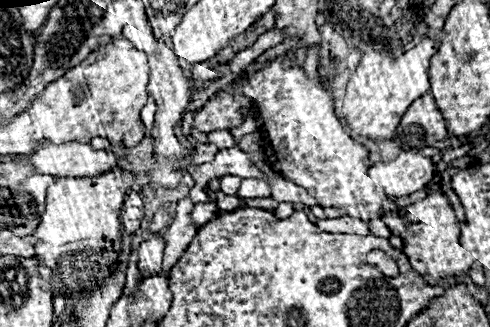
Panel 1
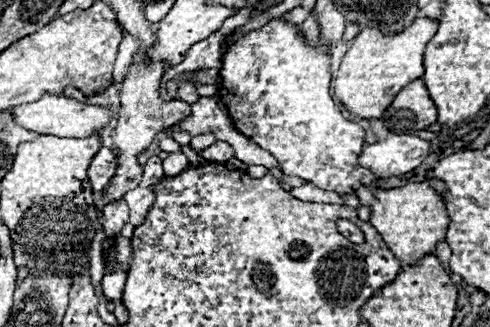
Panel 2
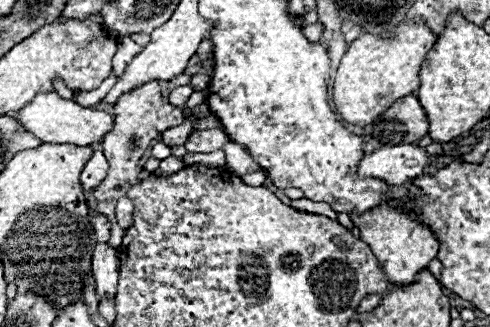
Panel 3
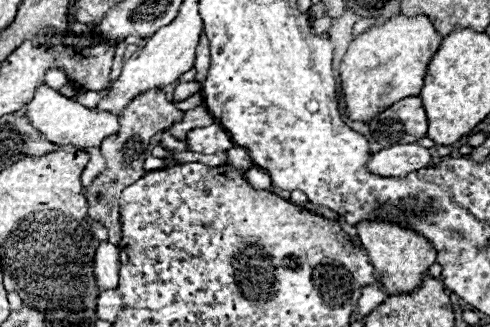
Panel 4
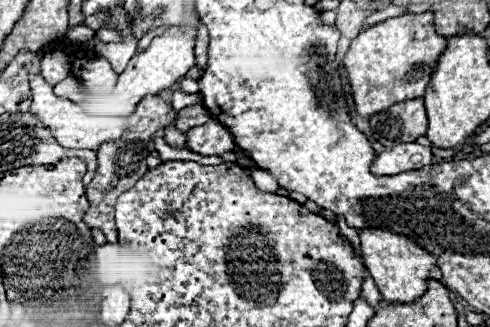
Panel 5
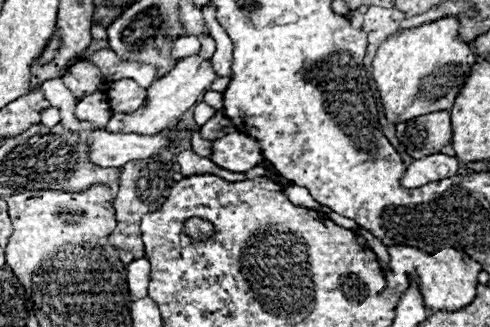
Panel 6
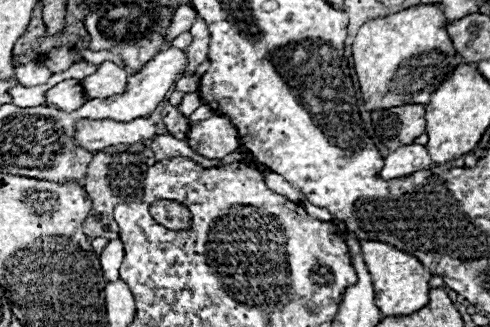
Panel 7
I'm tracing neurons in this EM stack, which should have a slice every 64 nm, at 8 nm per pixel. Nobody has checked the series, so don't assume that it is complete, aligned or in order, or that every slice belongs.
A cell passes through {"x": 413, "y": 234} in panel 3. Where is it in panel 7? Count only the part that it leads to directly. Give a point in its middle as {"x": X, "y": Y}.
{"x": 402, "y": 286}

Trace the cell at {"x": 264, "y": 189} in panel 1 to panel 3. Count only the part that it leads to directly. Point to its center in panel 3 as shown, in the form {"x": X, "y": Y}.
{"x": 214, "y": 160}

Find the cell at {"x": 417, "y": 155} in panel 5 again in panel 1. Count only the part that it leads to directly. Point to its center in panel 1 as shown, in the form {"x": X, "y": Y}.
{"x": 410, "y": 172}

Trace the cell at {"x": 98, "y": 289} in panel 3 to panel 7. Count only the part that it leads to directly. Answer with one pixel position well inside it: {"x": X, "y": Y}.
{"x": 112, "y": 258}

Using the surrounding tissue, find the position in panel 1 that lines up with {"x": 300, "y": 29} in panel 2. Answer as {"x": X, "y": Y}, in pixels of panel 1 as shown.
{"x": 305, "y": 50}

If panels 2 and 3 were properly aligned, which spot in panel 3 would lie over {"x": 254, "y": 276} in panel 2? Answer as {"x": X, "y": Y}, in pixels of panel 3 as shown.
{"x": 245, "y": 285}

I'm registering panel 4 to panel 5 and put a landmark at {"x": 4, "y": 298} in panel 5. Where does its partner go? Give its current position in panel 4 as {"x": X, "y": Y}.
{"x": 4, "y": 298}

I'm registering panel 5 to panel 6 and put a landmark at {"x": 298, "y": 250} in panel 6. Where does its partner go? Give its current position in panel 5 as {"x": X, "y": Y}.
{"x": 271, "y": 237}

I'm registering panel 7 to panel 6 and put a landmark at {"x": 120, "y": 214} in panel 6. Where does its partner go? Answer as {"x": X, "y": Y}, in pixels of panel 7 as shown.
{"x": 93, "y": 197}

